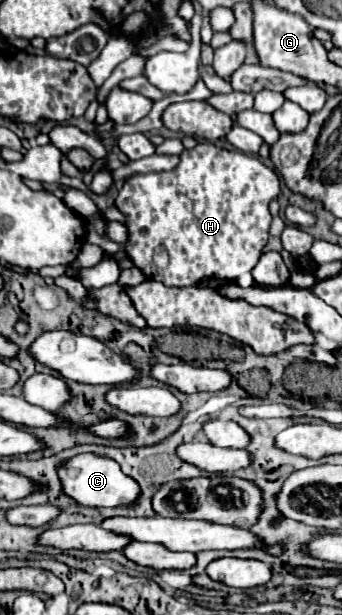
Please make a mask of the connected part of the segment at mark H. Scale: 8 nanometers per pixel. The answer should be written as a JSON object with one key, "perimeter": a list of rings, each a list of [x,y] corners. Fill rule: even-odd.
{"perimeter":[[[204,141],[204,143],[198,143],[192,149],[184,149],[182,155],[180,155],[180,163],[172,169],[172,171],[162,171],[162,173],[144,173],[144,175],[134,175],[134,177],[128,177],[118,193],[118,197],[114,199],[114,205],[124,213],[126,221],[126,229],[128,229],[128,239],[126,243],[122,245],[126,255],[132,259],[132,263],[152,281],[160,281],[164,285],[170,285],[170,287],[192,287],[192,285],[198,285],[202,281],[208,281],[210,277],[218,277],[218,279],[228,279],[228,281],[234,281],[237,279],[237,283],[242,287],[249,287],[254,284],[254,279],[250,272],[254,269],[254,265],[258,263],[260,255],[262,255],[262,249],[266,247],[268,243],[268,229],[270,229],[270,223],[272,223],[272,215],[268,211],[268,203],[272,199],[276,199],[280,193],[280,179],[278,175],[274,173],[274,169],[266,167],[264,163],[260,163],[258,159],[254,157],[248,157],[244,155],[242,151],[238,149],[226,149],[226,147],[218,147],[214,143]],[[157,249],[162,249],[168,254],[168,267],[158,268],[154,267],[154,255]]]}

